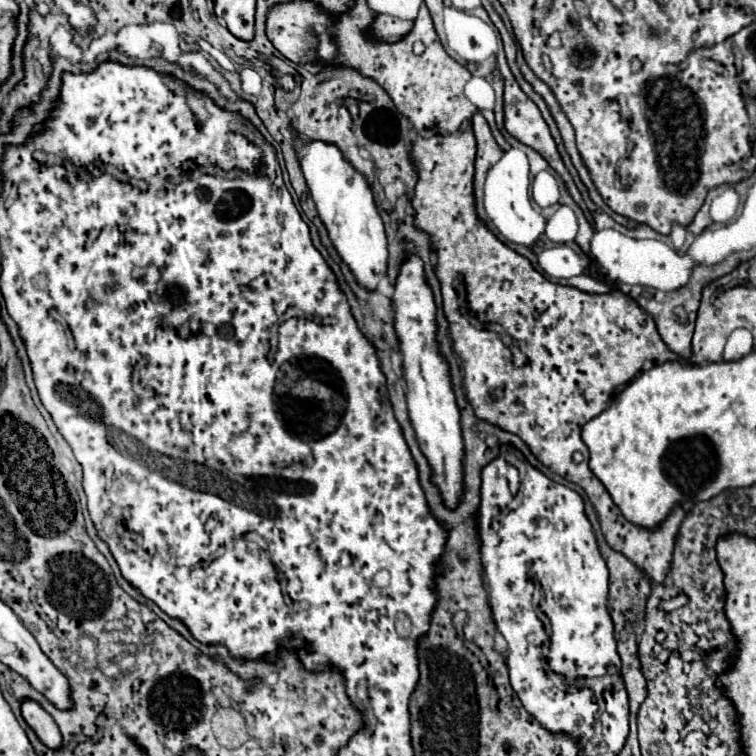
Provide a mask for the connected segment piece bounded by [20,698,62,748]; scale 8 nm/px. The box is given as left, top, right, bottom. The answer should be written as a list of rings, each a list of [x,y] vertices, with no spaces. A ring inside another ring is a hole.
[[[22,700],[22,716],[26,720],[26,724],[36,732],[36,736],[48,746],[48,748],[60,748],[62,736],[60,730],[56,728],[56,722],[52,720],[52,716],[36,702],[36,700]]]

